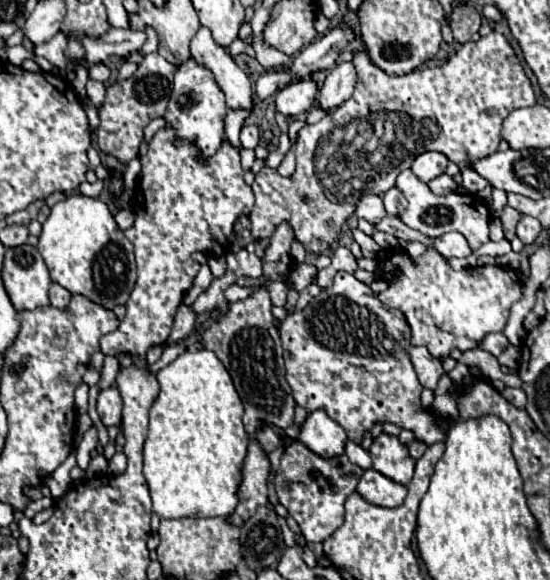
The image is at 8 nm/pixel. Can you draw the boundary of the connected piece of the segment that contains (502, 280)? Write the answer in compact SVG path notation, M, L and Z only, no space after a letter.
M395 248L387 258L377 260L373 274L389 284L387 290L379 292L379 300L405 314L411 328L411 346L425 346L435 358L449 356L453 348L461 352L477 348L485 334L503 332L511 304L521 298L521 280L513 270L477 266L457 272L435 248L427 248L419 258Z

